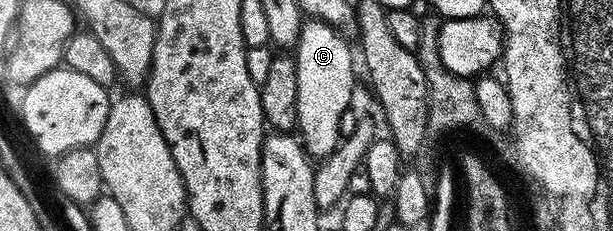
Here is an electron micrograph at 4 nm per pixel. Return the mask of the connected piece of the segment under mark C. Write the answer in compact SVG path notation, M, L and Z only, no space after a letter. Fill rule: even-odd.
M310 18L302 22L301 38L297 40L295 58L297 60L297 72L299 73L299 117L297 118L297 131L301 146L304 147L306 155L314 160L320 161L341 142L343 136L339 129L339 121L345 111L350 110L353 99L353 59L355 63L355 51L349 48L349 43L336 27L324 23L317 18Z

